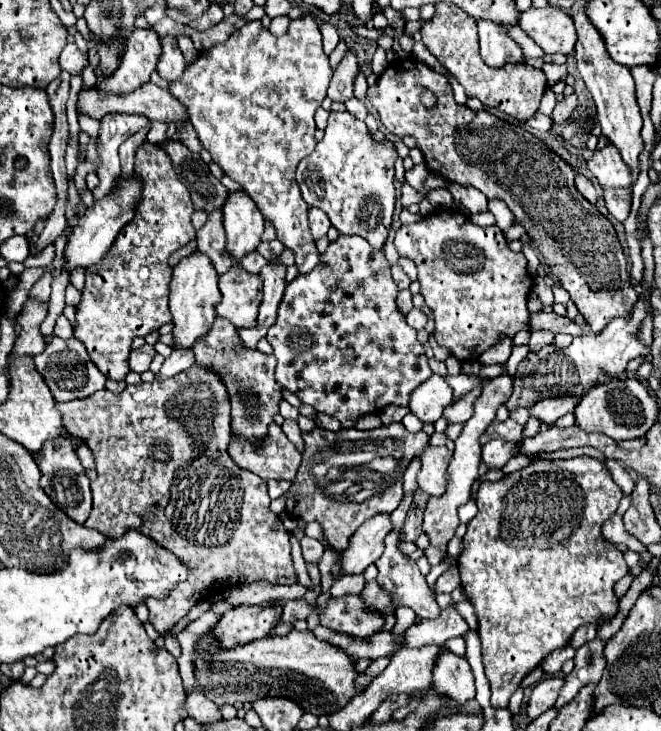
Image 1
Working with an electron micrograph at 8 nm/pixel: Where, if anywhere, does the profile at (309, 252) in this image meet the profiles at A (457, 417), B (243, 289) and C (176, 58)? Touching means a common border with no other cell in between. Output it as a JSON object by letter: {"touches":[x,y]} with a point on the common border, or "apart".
{"A":"apart","B":"apart","C":{"touches":[180,74]}}

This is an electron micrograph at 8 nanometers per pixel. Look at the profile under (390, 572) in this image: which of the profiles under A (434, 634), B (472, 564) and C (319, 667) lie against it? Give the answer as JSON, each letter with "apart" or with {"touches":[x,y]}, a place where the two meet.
{"A":{"touches":[431,618]},"B":"apart","C":"apart"}

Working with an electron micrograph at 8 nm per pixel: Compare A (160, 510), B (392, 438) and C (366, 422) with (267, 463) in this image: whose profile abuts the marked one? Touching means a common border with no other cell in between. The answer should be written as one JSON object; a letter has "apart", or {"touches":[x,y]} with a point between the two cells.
{"A":{"touches":[238,465]},"B":{"touches":[298,468]},"C":"apart"}

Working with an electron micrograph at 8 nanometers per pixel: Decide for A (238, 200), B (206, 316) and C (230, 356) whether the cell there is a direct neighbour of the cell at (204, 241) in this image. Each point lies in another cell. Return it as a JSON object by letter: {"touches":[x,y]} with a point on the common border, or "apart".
{"A":{"touches":[225,237]},"B":{"touches":[210,261]},"C":"apart"}

